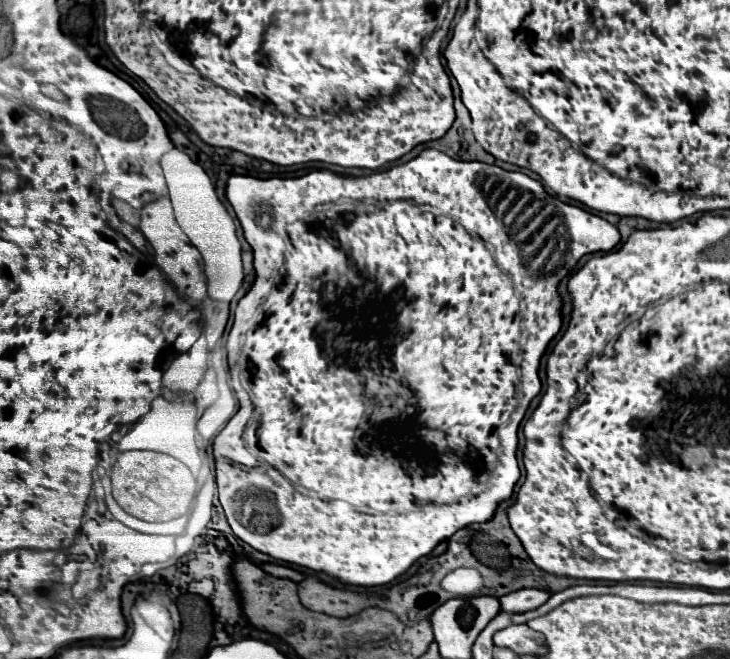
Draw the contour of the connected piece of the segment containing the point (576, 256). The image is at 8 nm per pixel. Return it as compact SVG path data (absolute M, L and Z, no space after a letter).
M557 199L557 213L565 221L565 231L569 233L569 261L579 261L587 253L611 251L615 243L621 241L621 233L609 221Z

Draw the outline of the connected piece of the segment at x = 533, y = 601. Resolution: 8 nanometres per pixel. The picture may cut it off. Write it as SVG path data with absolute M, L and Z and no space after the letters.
M519 589L501 597L501 609L507 613L523 613L537 609L551 597L545 589Z

